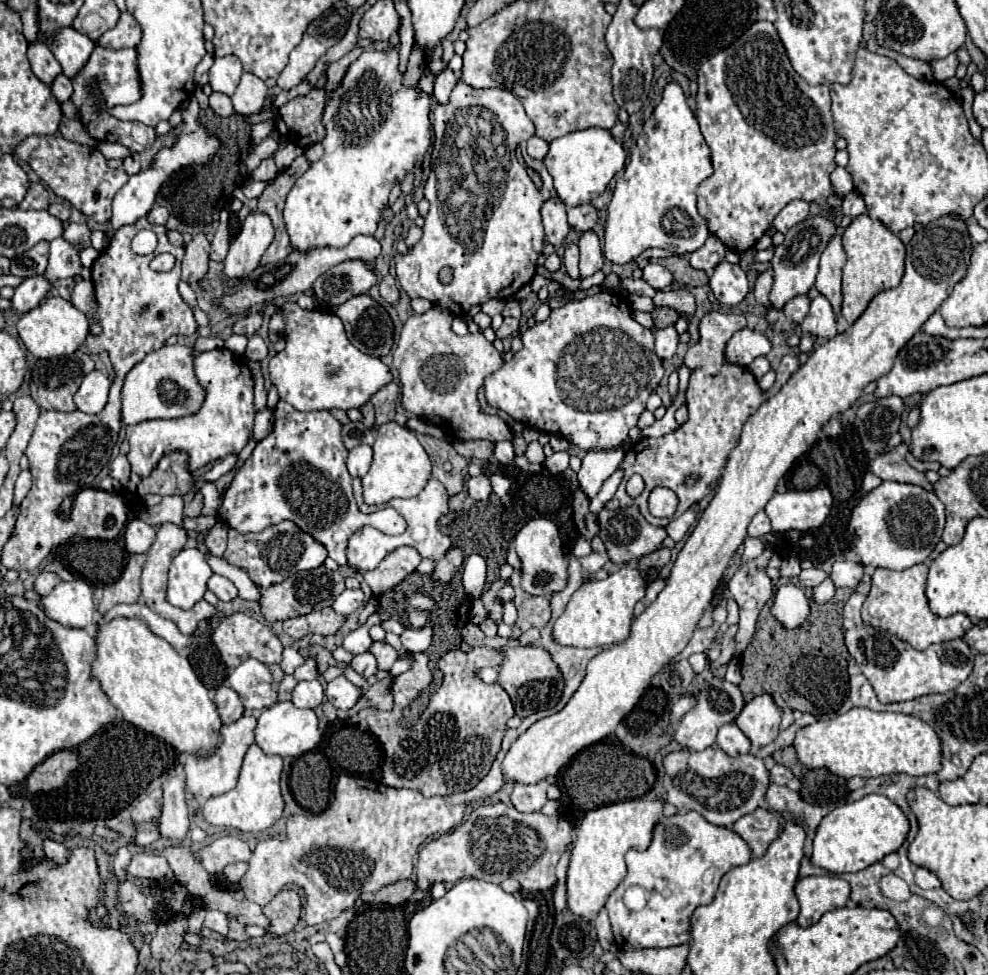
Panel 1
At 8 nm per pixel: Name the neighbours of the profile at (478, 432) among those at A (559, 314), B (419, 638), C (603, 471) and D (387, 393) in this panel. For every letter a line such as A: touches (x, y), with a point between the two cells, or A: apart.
A: touches (490, 373)
B: apart
C: apart
D: touches (399, 397)

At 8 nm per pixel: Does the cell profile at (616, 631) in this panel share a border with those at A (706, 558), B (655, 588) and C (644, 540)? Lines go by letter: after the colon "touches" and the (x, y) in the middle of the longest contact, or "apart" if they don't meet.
A: touches (625, 638)
B: touches (646, 588)
C: touches (627, 562)

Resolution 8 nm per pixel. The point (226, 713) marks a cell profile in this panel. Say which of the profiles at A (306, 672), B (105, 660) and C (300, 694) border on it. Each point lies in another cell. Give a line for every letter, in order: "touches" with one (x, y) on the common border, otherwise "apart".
A: apart
B: touches (217, 708)
C: apart

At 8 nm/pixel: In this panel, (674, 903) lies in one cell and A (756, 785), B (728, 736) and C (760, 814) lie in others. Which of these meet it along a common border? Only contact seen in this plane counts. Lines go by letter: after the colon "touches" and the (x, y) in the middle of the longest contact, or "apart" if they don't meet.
A: touches (705, 818)
B: apart
C: touches (742, 840)

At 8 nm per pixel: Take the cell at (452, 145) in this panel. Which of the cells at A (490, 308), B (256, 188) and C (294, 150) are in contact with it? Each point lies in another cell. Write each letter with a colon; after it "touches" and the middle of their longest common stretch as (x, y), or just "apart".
A: touches (494, 298)
B: apart
C: apart

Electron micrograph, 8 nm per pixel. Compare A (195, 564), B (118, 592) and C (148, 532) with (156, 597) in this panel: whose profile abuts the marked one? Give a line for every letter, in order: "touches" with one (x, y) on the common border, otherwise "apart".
A: touches (165, 588)
B: touches (141, 576)
C: touches (153, 542)

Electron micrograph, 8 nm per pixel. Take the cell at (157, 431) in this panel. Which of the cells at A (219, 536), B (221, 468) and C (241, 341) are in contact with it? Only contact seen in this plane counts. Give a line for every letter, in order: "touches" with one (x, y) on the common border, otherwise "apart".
A: apart
B: touches (227, 455)
C: touches (233, 351)

